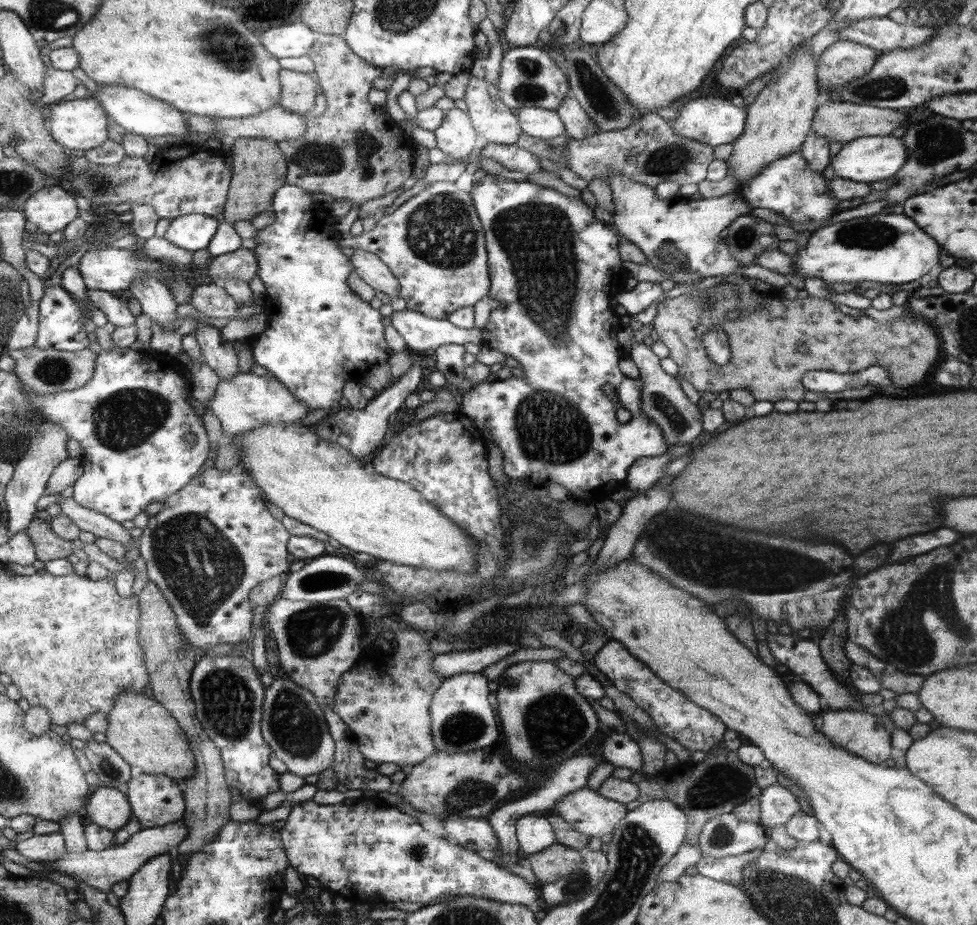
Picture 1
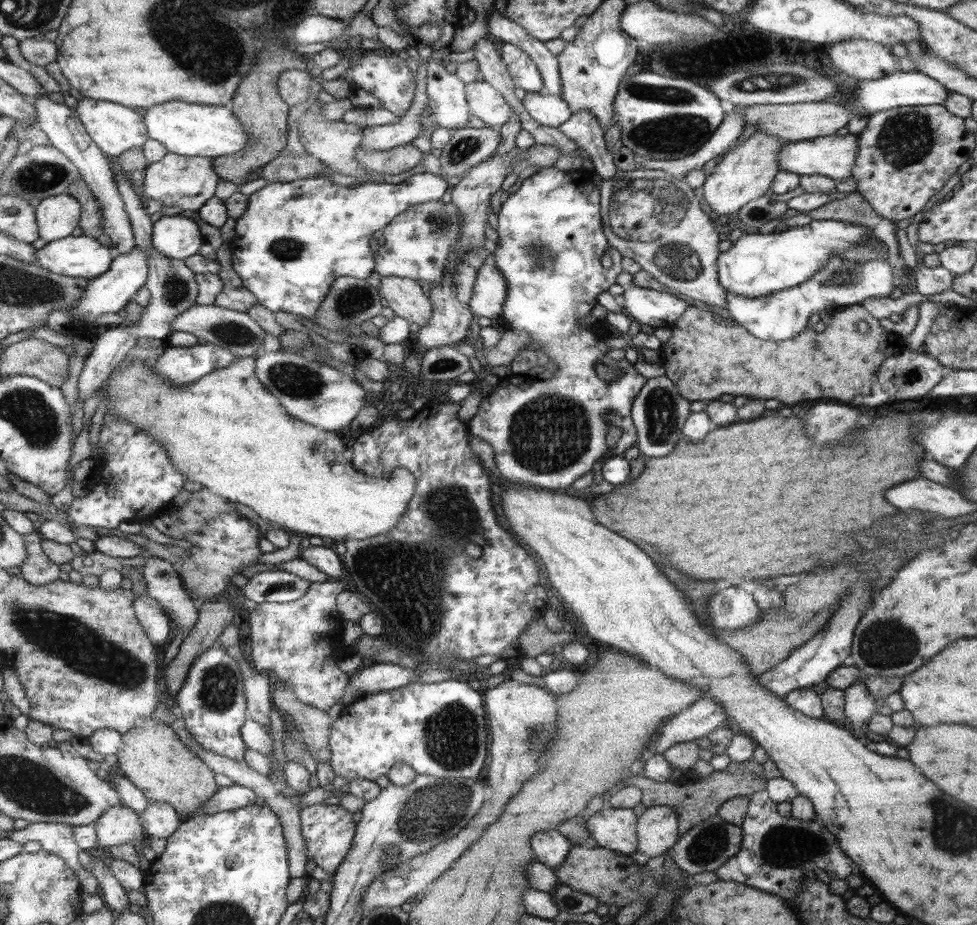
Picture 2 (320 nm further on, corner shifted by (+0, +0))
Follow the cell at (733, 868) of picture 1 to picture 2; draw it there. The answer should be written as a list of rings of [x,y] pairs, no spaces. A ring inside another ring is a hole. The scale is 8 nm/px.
[[[766,789],[750,797],[747,815],[741,828],[741,849],[716,872],[720,879],[736,881],[752,888],[772,892],[780,898],[796,896],[803,886],[804,872],[824,870],[831,878],[846,878],[856,872],[850,866],[849,856],[840,848],[838,839],[818,818],[798,820],[780,816],[777,803],[770,800]]]

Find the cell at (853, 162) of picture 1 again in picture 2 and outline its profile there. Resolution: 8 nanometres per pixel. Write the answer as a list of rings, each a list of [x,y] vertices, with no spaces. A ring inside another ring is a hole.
[[[855,134],[837,136],[821,136],[810,140],[787,142],[777,154],[777,163],[780,171],[793,172],[797,175],[818,175],[830,177],[836,182],[845,181],[852,176],[853,162],[856,160],[857,140]]]

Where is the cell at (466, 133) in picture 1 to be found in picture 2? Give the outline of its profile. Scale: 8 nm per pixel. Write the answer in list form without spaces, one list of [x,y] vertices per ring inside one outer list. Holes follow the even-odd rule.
[[[429,59],[426,86],[428,108],[435,114],[440,127],[460,129],[467,126],[471,110],[465,85],[456,73],[445,70],[442,60]]]

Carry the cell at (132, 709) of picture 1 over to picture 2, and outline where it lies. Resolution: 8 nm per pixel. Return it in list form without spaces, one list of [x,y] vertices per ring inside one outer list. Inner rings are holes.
[[[152,716],[140,720],[139,724],[130,729],[129,732],[124,733],[122,738],[123,746],[120,752],[116,754],[118,757],[116,768],[144,793],[149,803],[170,804],[184,818],[196,815],[211,800],[210,796],[216,796],[218,786],[214,782],[214,771],[208,768],[208,765],[204,764],[199,756],[186,748],[186,745],[180,741],[180,737],[176,735],[173,726],[164,725]]]

